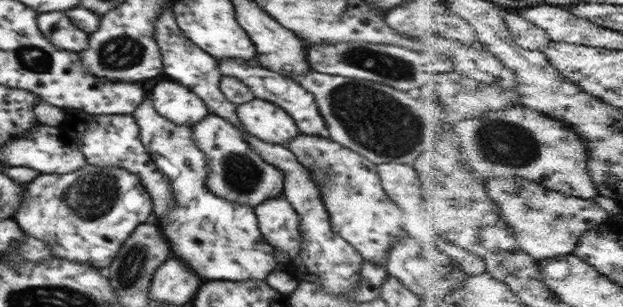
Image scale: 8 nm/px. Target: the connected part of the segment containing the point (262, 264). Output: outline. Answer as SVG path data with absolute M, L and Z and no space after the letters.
M150 94L145 96L132 116L139 126L141 143L157 165L157 169L170 180L173 207L167 215L158 219L157 223L168 240L173 256L182 259L196 276L206 278L206 280L252 280L252 278L265 280L277 268L273 246L264 240L252 206L224 200L219 196L216 198L214 193L209 192L207 187L207 176L210 172L209 160L195 145L193 127L188 124L174 124L166 120L156 112Z

